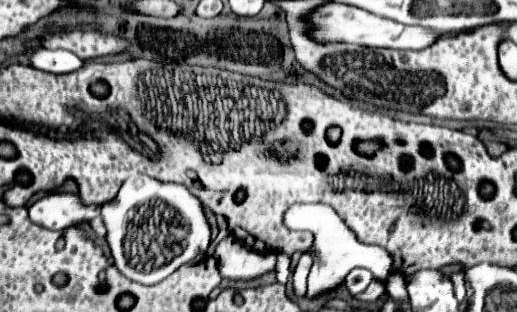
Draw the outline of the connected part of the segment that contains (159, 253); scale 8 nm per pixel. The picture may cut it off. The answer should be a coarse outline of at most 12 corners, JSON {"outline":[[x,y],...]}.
{"outline":[[128,177],[102,205],[114,265],[142,285],[206,253],[202,201]]}

